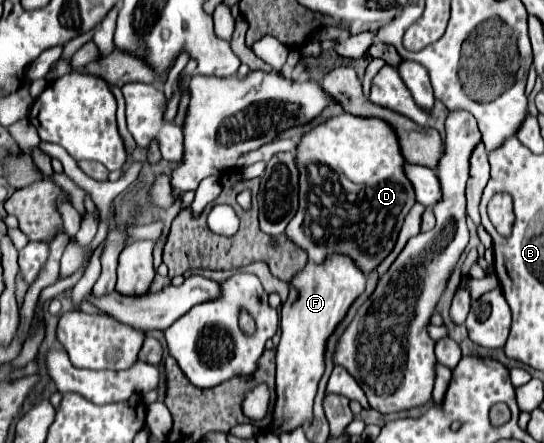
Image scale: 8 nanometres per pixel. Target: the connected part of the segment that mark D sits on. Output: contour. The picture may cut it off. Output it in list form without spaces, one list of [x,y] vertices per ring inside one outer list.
[[[348,113],[330,117],[312,127],[300,137],[296,147],[298,161],[298,211],[286,227],[286,237],[304,249],[308,261],[324,263],[328,255],[346,255],[354,259],[362,273],[374,271],[394,249],[402,221],[410,207],[416,203],[414,189],[404,175],[404,157],[398,147],[394,129],[382,119],[362,119]]]

